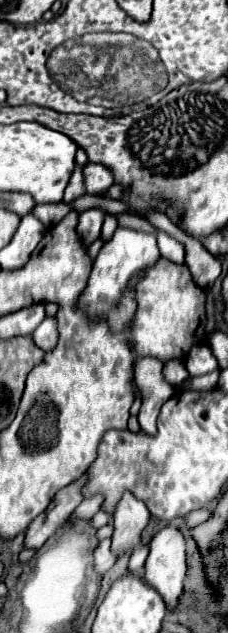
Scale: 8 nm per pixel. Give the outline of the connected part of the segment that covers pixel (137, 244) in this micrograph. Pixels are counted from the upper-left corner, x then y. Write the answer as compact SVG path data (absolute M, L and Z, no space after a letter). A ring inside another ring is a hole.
M117 227L113 237L101 247L99 255L95 257L87 289L83 291L79 303L85 307L85 311L89 311L91 317L105 317L113 331L121 331L133 319L133 311L135 311L133 295L125 289L131 275L151 267L153 263L157 263L159 257L161 255L157 249L157 239L153 233L145 233L129 227Z

